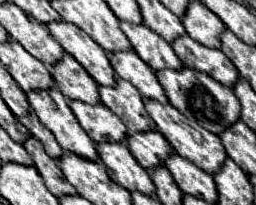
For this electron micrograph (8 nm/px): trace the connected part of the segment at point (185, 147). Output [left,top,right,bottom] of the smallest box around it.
[144,99,226,175]

